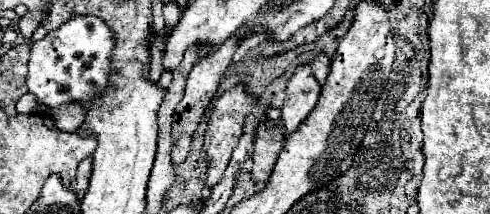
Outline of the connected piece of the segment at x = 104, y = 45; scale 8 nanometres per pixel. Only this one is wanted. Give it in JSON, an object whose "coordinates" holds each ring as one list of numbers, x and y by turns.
{"coordinates":[[98,16,70,18,70,22,64,22,58,30,32,42,26,76,28,92,34,94,40,104,50,108,80,102,84,110,90,110,90,102,100,98,108,86,114,42,114,30,110,30,110,26,106,26]]}

